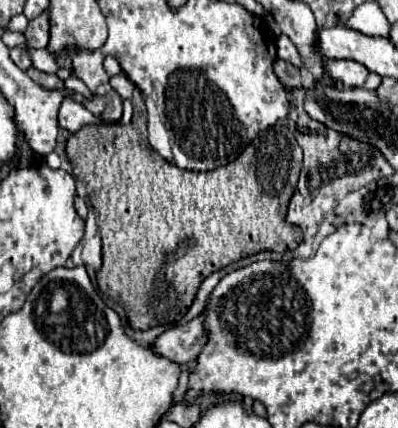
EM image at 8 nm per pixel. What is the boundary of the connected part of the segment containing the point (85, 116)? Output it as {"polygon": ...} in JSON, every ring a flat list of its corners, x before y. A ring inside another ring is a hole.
{"polygon":[[67,98,59,110,59,127,75,133,87,124,105,124,105,120,93,116,83,104]]}

